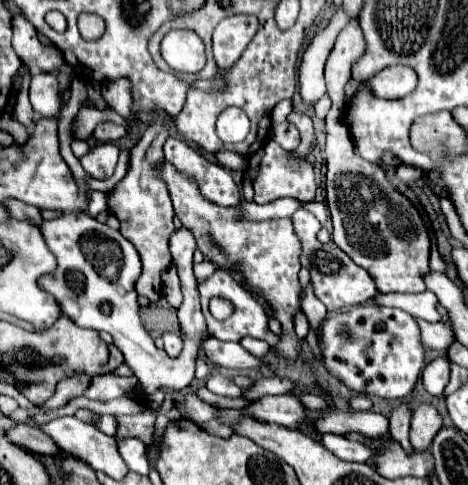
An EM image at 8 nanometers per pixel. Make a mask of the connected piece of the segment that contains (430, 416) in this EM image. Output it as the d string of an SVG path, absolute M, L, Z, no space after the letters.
M419 404L411 420L411 444L415 446L415 450L419 452L427 450L441 426L443 426L443 420L439 412L431 404Z

